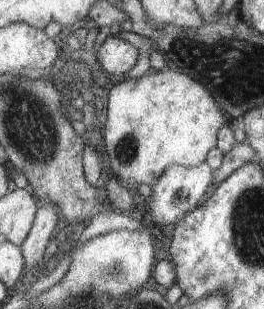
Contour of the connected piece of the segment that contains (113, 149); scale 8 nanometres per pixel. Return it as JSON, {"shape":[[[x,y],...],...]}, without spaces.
{"shape":[[[168,69],[150,71],[138,78],[128,78],[112,86],[106,105],[104,125],[104,153],[114,177],[122,185],[134,190],[136,185],[152,186],[168,165],[190,167],[205,161],[207,153],[215,147],[216,132],[222,127],[222,115],[212,95],[194,79]]]}

